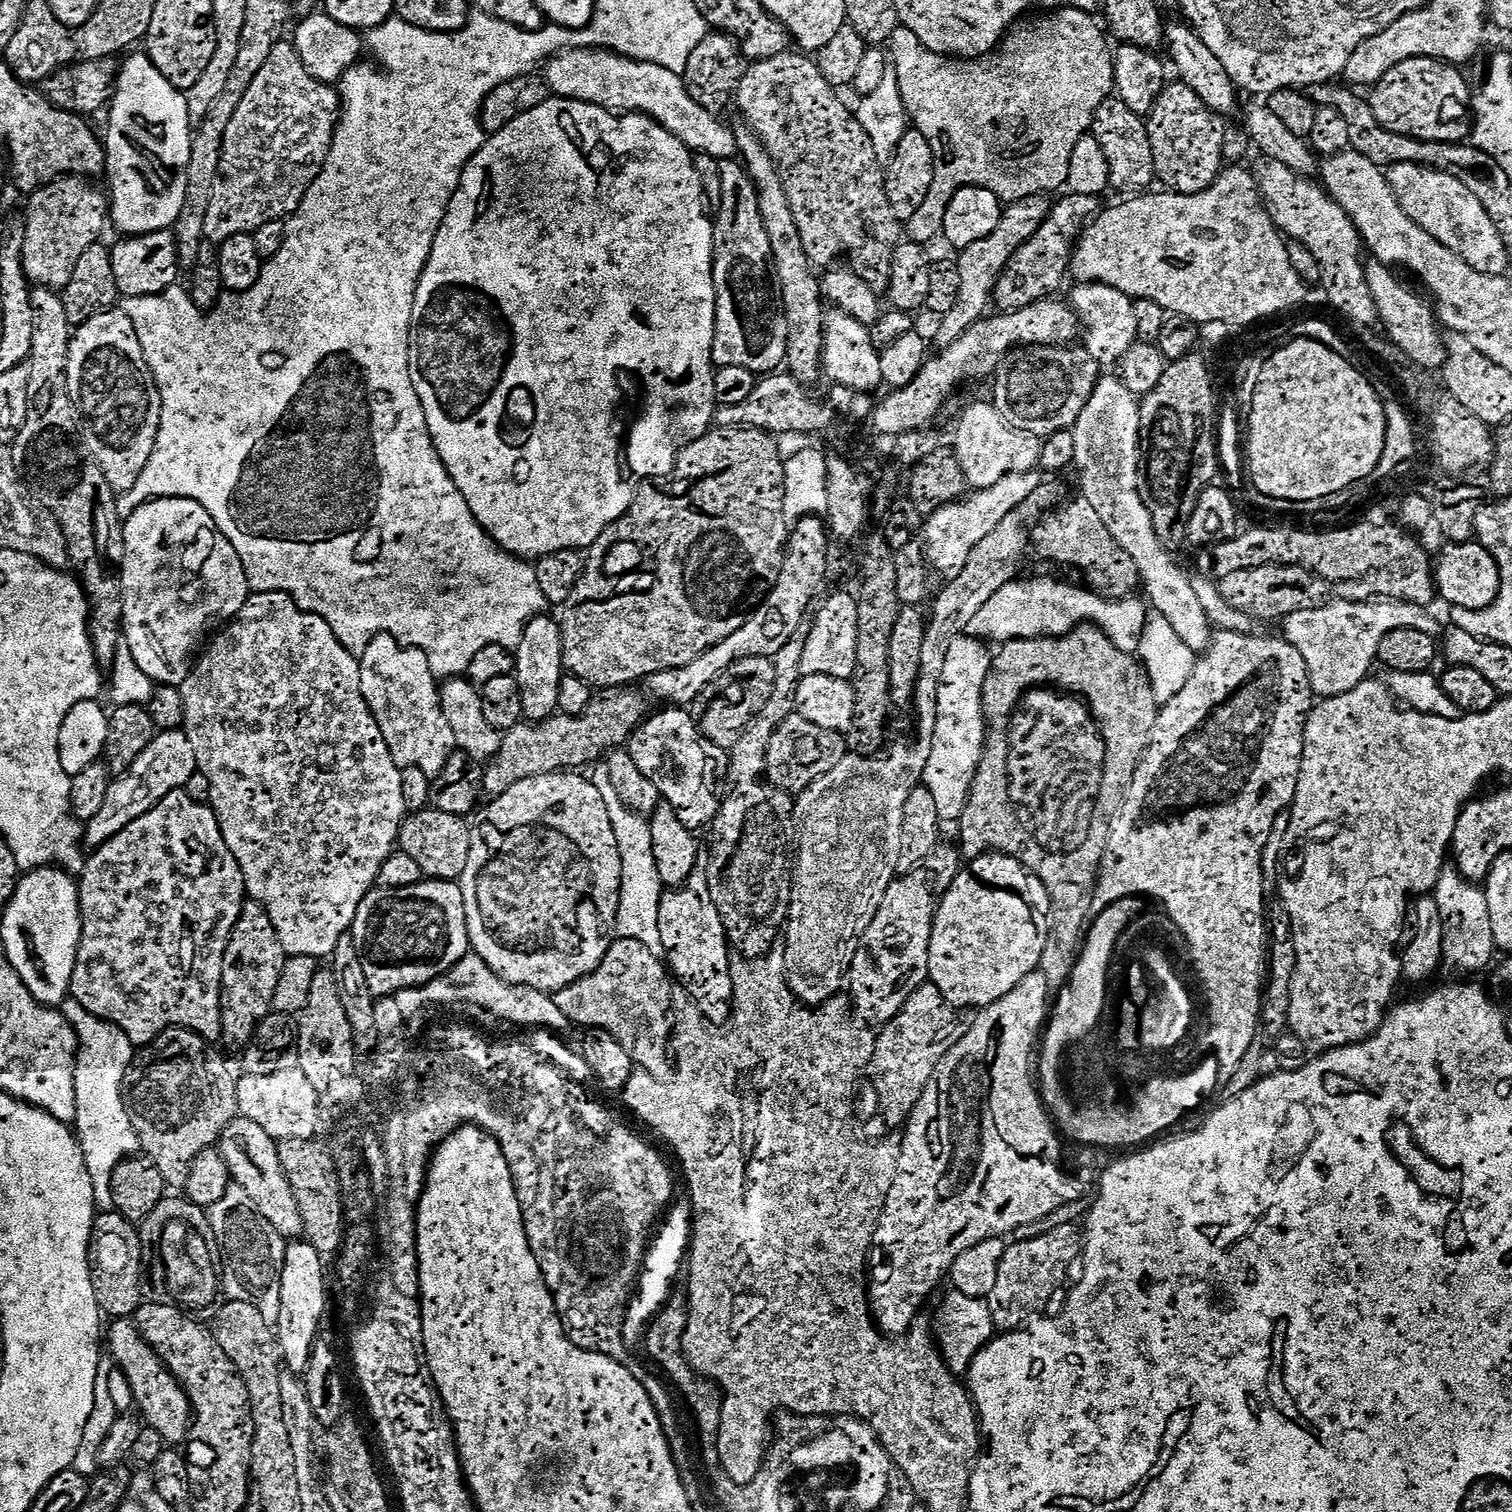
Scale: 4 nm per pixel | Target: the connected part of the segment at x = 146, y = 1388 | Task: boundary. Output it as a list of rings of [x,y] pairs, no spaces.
[[[116,1318],[109,1324],[112,1325],[109,1328],[107,1325],[106,1328],[106,1352],[107,1355],[108,1352],[112,1355],[115,1367],[124,1375],[126,1382],[130,1382],[135,1411],[140,1411],[139,1419],[147,1427],[156,1430],[165,1445],[183,1445],[189,1439],[192,1418],[192,1406],[188,1403],[188,1395],[158,1358],[155,1350],[144,1341],[144,1336],[131,1319]]]

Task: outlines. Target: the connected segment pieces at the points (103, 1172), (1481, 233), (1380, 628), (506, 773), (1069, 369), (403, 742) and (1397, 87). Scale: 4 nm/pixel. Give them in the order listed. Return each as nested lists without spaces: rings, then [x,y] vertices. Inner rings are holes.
[[[79,1006],[73,1007],[73,1009],[73,1012],[69,1011],[67,1013],[67,1018],[72,1023],[73,1028],[76,1030],[76,1038],[78,1041],[78,1051],[76,1053],[76,1094],[74,1097],[74,1112],[76,1108],[76,1128],[74,1124],[74,1132],[78,1137],[80,1150],[84,1153],[84,1165],[88,1171],[88,1183],[92,1185],[92,1199],[95,1207],[100,1210],[108,1210],[112,1208],[112,1172],[126,1159],[126,1157],[129,1155],[128,1147],[133,1147],[134,1144],[132,1127],[130,1126],[130,1118],[128,1117],[128,1111],[126,1111],[124,1108],[124,1075],[126,1075],[128,1069],[132,1066],[134,1045],[130,1042],[130,1038],[126,1038],[126,1034],[121,1028],[114,1027],[113,1024],[109,1024],[106,1020],[99,1020],[97,1016],[92,1016],[89,1014],[89,1012],[85,1012],[84,1009]]]
[[[1393,164],[1387,169],[1388,185],[1398,206],[1426,234],[1446,246],[1466,266],[1487,276],[1502,276],[1509,270],[1510,255],[1503,244],[1498,227],[1459,178],[1438,173],[1421,164]]]
[[[1336,598],[1323,604],[1320,608],[1302,610],[1285,616],[1282,621],[1282,627],[1284,627],[1282,636],[1288,643],[1295,646],[1298,654],[1302,654],[1302,662],[1308,671],[1308,681],[1313,693],[1317,697],[1327,698],[1346,694],[1350,690],[1354,690],[1354,686],[1369,679],[1371,672],[1368,671],[1371,670],[1372,664],[1377,663],[1379,644],[1386,634],[1401,628],[1402,630],[1421,631],[1422,634],[1431,635],[1433,633],[1432,611],[1431,607],[1423,608],[1417,604],[1406,604],[1387,598],[1381,599],[1379,602],[1357,602]]]
[[[632,686],[618,688],[605,688],[593,695],[589,704],[577,716],[565,716],[553,714],[547,720],[539,722],[521,722],[515,724],[510,731],[503,733],[500,745],[490,761],[490,792],[493,797],[506,794],[510,786],[522,782],[526,778],[534,778],[551,772],[563,772],[565,770],[584,770],[587,764],[592,764],[596,759],[607,757],[609,753],[617,751],[621,746],[627,745],[628,739],[636,732],[636,729],[644,723],[649,715],[649,701],[643,691],[635,692]]]
[[[1021,346],[1000,360],[990,380],[990,403],[1014,430],[1047,438],[1075,426],[1083,408],[1092,401],[1102,367],[1087,347],[1072,347],[1076,346]]]
[[[382,635],[374,637],[366,650],[359,653],[358,659],[360,697],[373,721],[382,730],[382,738],[394,762],[404,770],[421,768],[427,774],[435,773],[445,755],[444,747],[450,744],[450,740],[444,733],[446,725],[440,701],[440,684],[430,670],[426,654],[401,644],[393,636]]]
[[[1410,58],[1406,62],[1398,62],[1398,66],[1394,66],[1394,70],[1390,70],[1376,84],[1370,88],[1370,93],[1367,97],[1369,109],[1372,110],[1374,118],[1378,124],[1387,131],[1392,131],[1394,134],[1406,135],[1410,139],[1424,140],[1425,142],[1438,142],[1450,144],[1463,144],[1469,139],[1470,133],[1473,131],[1473,121],[1468,121],[1468,112],[1470,116],[1470,91],[1468,92],[1468,84],[1464,81],[1464,76],[1459,67],[1451,64],[1445,64],[1443,60],[1431,60],[1430,58]]]

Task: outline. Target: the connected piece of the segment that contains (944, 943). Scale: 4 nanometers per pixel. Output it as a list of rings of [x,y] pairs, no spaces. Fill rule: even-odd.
[[[996,854],[991,858],[971,861],[970,868],[976,873],[961,870],[947,894],[939,897],[936,920],[932,924],[932,945],[928,955],[929,961],[934,962],[935,967],[936,964],[940,967],[940,992],[961,1010],[989,1008],[991,1004],[998,1002],[998,998],[1010,994],[1010,990],[1014,990],[1014,986],[1018,986],[1018,982],[1022,982],[1026,974],[1037,971],[1041,967],[1040,959],[1046,954],[1042,928],[1040,932],[1039,926],[1032,920],[1012,920],[1012,916],[1020,912],[1020,896],[1004,887],[1009,884],[1012,888],[1020,888],[1030,880],[1024,867],[1017,860]]]

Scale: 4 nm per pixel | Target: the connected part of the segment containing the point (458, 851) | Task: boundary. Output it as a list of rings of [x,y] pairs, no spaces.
[[[431,806],[425,812],[416,812],[407,817],[400,826],[399,851],[404,851],[429,880],[459,881],[464,871],[470,867],[474,853],[470,846],[472,830],[469,821],[463,816],[446,814]]]

